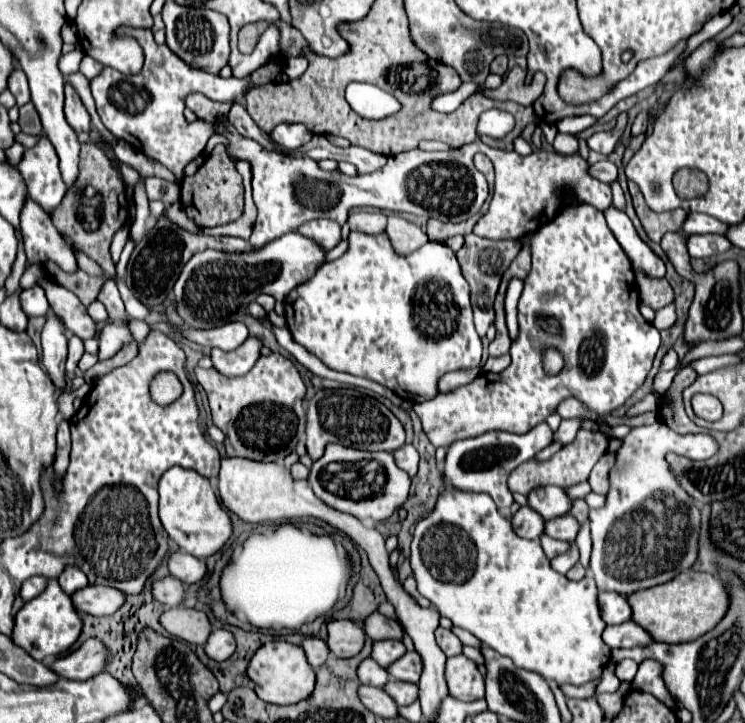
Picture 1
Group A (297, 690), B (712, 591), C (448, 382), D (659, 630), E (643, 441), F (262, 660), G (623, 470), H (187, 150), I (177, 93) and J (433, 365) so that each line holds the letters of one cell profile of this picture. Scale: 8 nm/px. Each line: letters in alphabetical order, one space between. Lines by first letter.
A F
B D
C
E G
H I
J

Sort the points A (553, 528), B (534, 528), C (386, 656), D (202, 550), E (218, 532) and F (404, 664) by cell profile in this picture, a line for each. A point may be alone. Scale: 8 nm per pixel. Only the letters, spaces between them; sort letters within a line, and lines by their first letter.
A
B
C
D E
F

